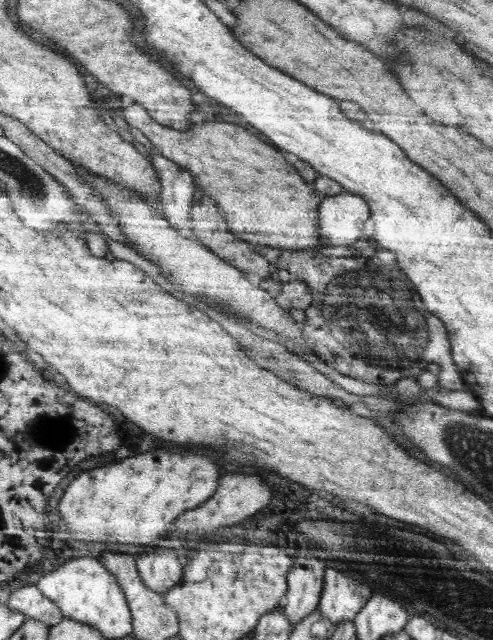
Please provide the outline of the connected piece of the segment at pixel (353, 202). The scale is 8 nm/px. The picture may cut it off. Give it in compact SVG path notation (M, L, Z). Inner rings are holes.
M351 193L326 197L320 206L320 238L324 247L348 246L362 234L362 224L370 216L366 199Z

